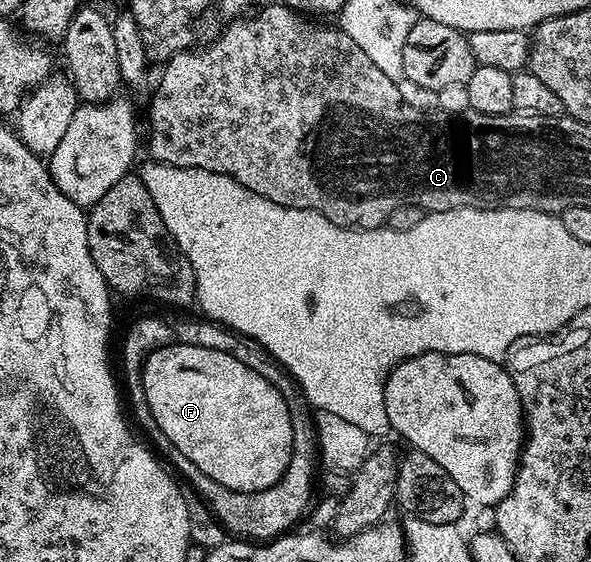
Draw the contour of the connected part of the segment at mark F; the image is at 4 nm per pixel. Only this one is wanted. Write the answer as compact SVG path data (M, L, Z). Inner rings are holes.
M171 342L165 347L155 349L146 357L145 364L142 365L142 385L147 405L150 406L151 416L159 425L159 429L167 435L167 439L174 443L175 448L179 449L184 457L187 457L196 468L201 469L212 480L219 481L227 489L251 493L252 491L266 490L283 477L283 473L291 461L291 417L287 413L287 401L283 401L279 389L275 389L275 385L271 381L267 381L259 373L255 373L250 367L243 365L243 361L231 357L231 353L223 353L219 349L210 347Z

